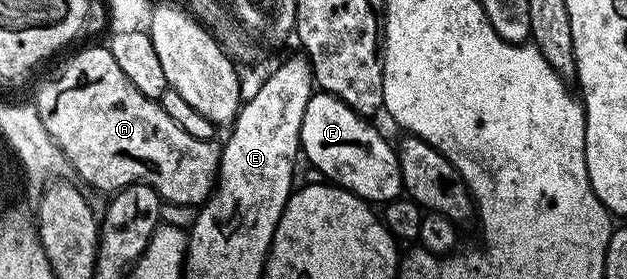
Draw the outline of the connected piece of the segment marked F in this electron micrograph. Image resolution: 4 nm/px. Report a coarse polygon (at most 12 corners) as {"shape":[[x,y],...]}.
{"shape":[[312,93],[299,145],[368,204],[404,193],[399,156],[364,115]]}

